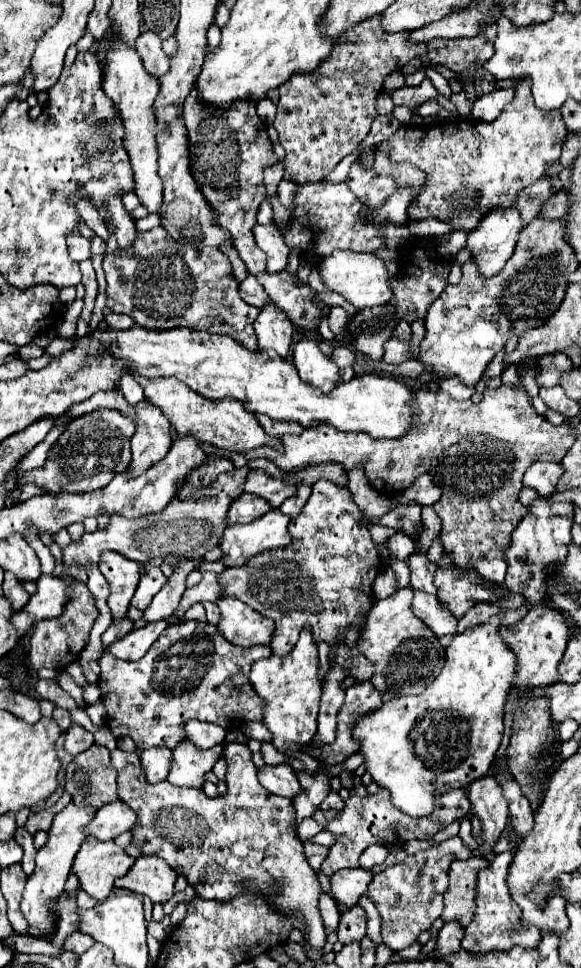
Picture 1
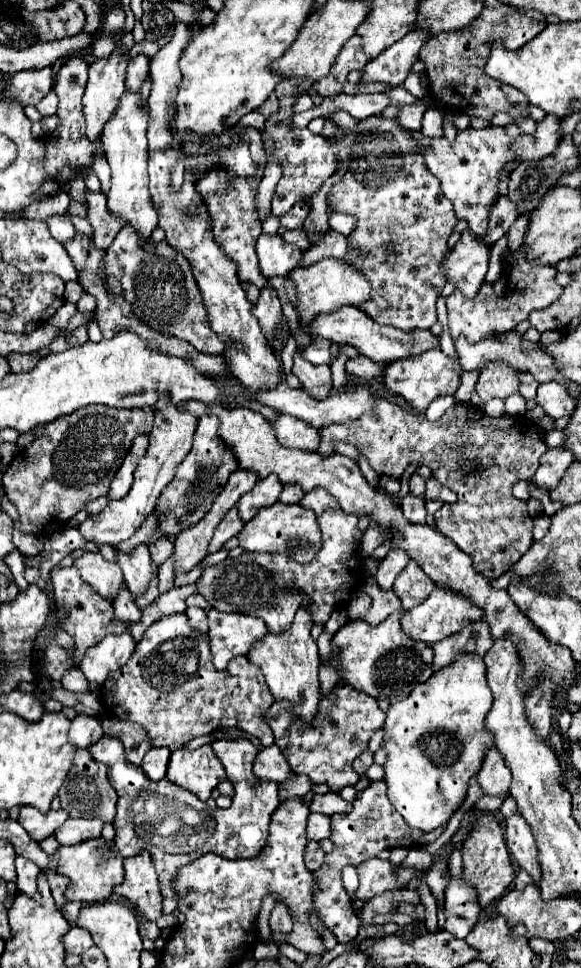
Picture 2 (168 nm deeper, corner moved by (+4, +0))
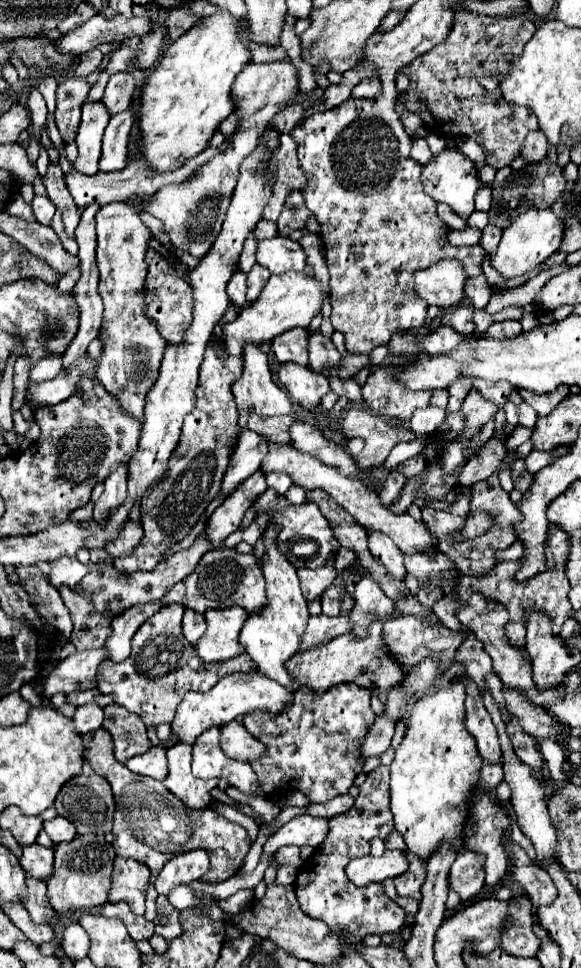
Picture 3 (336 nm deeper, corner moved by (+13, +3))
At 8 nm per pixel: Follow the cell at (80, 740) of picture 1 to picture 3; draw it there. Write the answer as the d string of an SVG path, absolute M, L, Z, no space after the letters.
M86 704L86 706L78 706L76 714L74 714L74 724L78 734L88 734L94 732L102 726L104 720L104 712L98 704Z

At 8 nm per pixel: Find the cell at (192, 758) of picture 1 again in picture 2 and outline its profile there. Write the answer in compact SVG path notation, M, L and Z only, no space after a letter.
M203 745L199 749L183 747L171 753L167 779L183 789L189 789L201 801L207 801L211 797L211 789L225 779L225 769L213 755L211 745Z

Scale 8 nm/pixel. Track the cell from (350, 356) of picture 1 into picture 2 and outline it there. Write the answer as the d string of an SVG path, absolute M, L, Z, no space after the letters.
M313 339L313 343L307 349L303 349L303 355L313 365L331 365L331 361L333 361L331 343L325 339Z

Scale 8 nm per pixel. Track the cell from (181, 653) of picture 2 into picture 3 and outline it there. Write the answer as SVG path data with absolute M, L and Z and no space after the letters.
M182 604L162 606L138 628L132 638L132 654L124 662L116 664L112 660L104 660L98 668L96 688L102 694L110 694L116 704L138 714L144 724L172 724L176 706L188 690L210 690L226 674L250 672L256 668L256 664L248 660L248 654L240 654L220 664L204 664L196 656L194 646L182 634L182 614Z

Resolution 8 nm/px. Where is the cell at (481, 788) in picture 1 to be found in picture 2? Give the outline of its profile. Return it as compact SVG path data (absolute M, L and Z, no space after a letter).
M491 747L491 751L487 751L483 759L483 767L477 773L477 783L483 789L483 795L499 797L509 791L511 771L505 767L497 747Z

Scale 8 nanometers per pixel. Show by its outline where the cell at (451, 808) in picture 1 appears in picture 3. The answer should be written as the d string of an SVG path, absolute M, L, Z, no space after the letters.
M378 766L374 768L368 778L364 780L364 784L360 786L360 796L356 798L356 804L352 806L352 810L338 814L334 818L330 818L330 832L326 836L326 840L320 844L320 848L314 850L314 854L300 866L300 872L296 876L296 896L298 896L298 904L302 908L302 912L310 918L316 920L324 920L328 924L328 928L332 928L334 932L348 932L352 936L348 936L348 940L356 940L362 942L364 936L368 934L392 934L398 928L402 928L406 924L406 914L400 906L394 906L394 902L384 894L384 890L372 890L372 892L346 892L350 888L350 880L344 872L346 864L356 858L356 856L364 856L370 854L370 840L372 838L386 838L392 830L394 830L394 816L390 812L390 790L388 790L388 776L390 776L390 768L388 766Z

